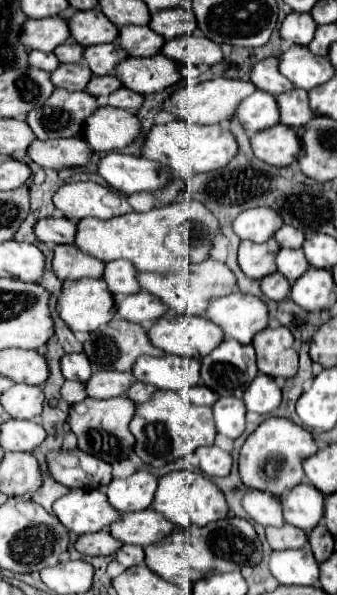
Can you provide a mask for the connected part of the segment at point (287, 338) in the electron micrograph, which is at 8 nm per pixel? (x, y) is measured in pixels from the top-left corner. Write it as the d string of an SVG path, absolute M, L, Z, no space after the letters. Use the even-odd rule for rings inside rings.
M265 328L253 338L257 352L259 372L267 376L293 378L299 366L299 354L295 350L295 338L289 328Z

